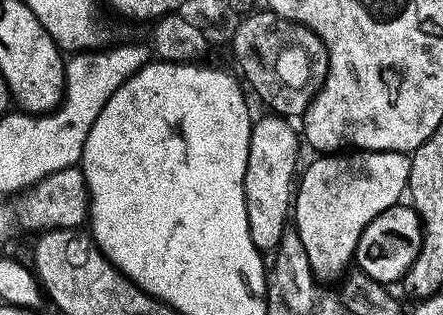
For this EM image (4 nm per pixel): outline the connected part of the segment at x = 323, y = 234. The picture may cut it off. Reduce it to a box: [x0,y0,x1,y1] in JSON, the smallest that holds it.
[292,151,410,280]

